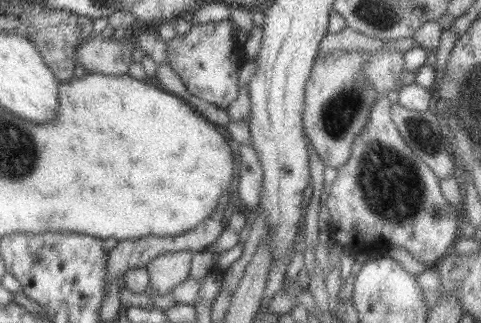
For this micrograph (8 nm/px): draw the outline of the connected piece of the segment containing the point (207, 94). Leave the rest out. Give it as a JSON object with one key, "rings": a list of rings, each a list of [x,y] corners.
{"rings":[[[229,20],[192,24],[187,33],[173,35],[166,45],[166,64],[179,76],[185,91],[223,110],[236,98],[238,68],[244,55],[243,45],[235,42]]]}

